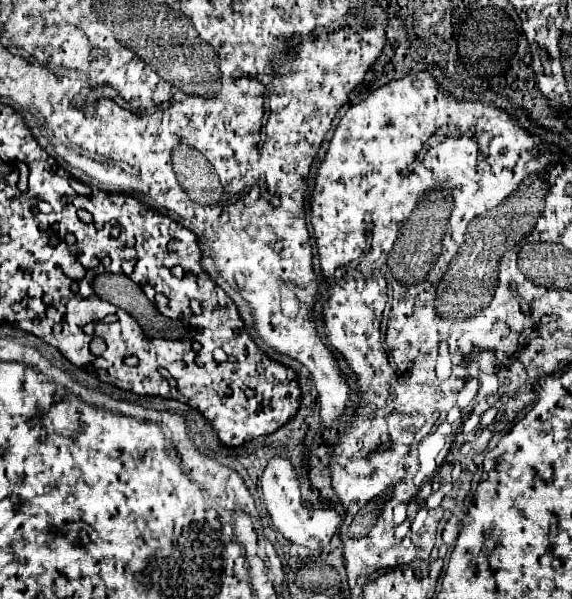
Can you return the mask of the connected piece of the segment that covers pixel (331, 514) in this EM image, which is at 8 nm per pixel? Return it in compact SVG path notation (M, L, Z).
M273 456L261 476L261 490L263 500L267 506L267 512L271 514L273 526L281 530L281 534L291 540L293 544L301 544L305 548L323 548L331 542L335 536L341 514L333 508L319 508L319 510L305 510L301 506L301 494L299 494L299 476L295 474L295 468L291 466L289 456Z

